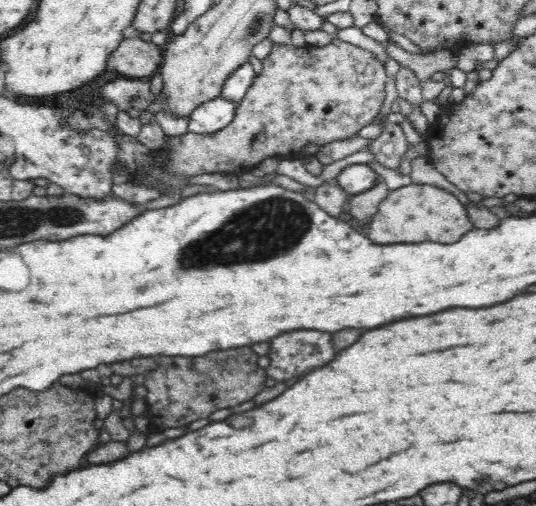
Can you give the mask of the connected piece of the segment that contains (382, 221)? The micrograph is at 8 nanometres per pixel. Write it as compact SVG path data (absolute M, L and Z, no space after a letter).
M411 184L389 191L388 196L378 205L378 213L374 215L370 224L362 226L368 237L378 245L392 245L392 243L456 243L462 235L474 229L468 219L466 207L448 193L446 189L432 185Z

